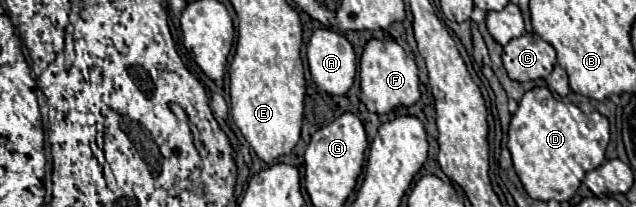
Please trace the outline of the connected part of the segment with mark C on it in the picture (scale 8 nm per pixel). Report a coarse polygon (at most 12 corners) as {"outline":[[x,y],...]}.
{"outline":[[538,34],[504,46],[516,82],[548,78],[556,50]]}

